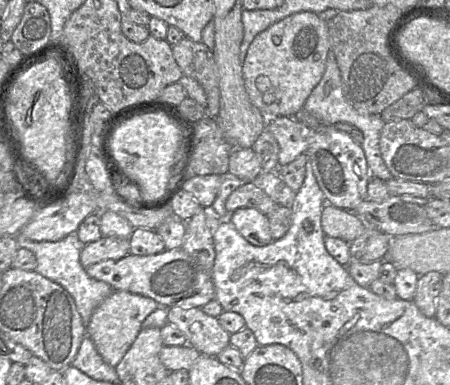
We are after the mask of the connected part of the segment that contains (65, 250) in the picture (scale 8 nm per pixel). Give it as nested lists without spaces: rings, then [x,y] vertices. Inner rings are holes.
[[[77,232],[70,233],[61,240],[32,241],[23,236],[16,236],[19,247],[33,252],[37,260],[35,271],[42,276],[60,284],[73,297],[81,319],[87,326],[93,311],[107,298],[113,288],[106,282],[90,277],[80,262],[80,253],[83,244],[77,236]]]

